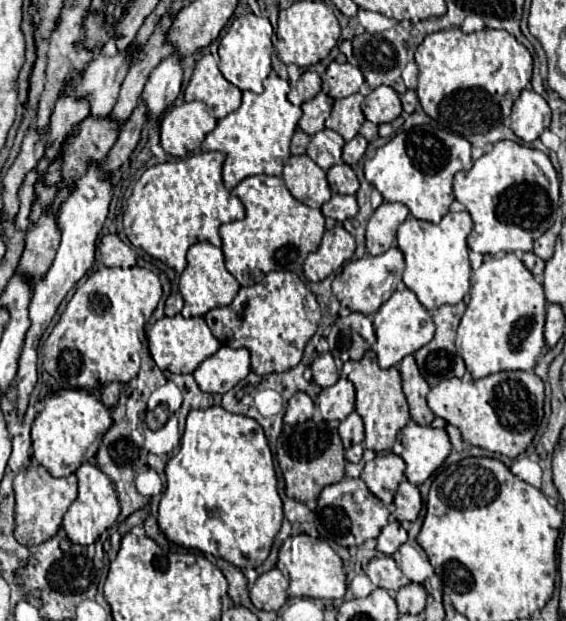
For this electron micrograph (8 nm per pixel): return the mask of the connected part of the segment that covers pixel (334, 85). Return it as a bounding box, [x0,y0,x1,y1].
[323,62,365,100]

